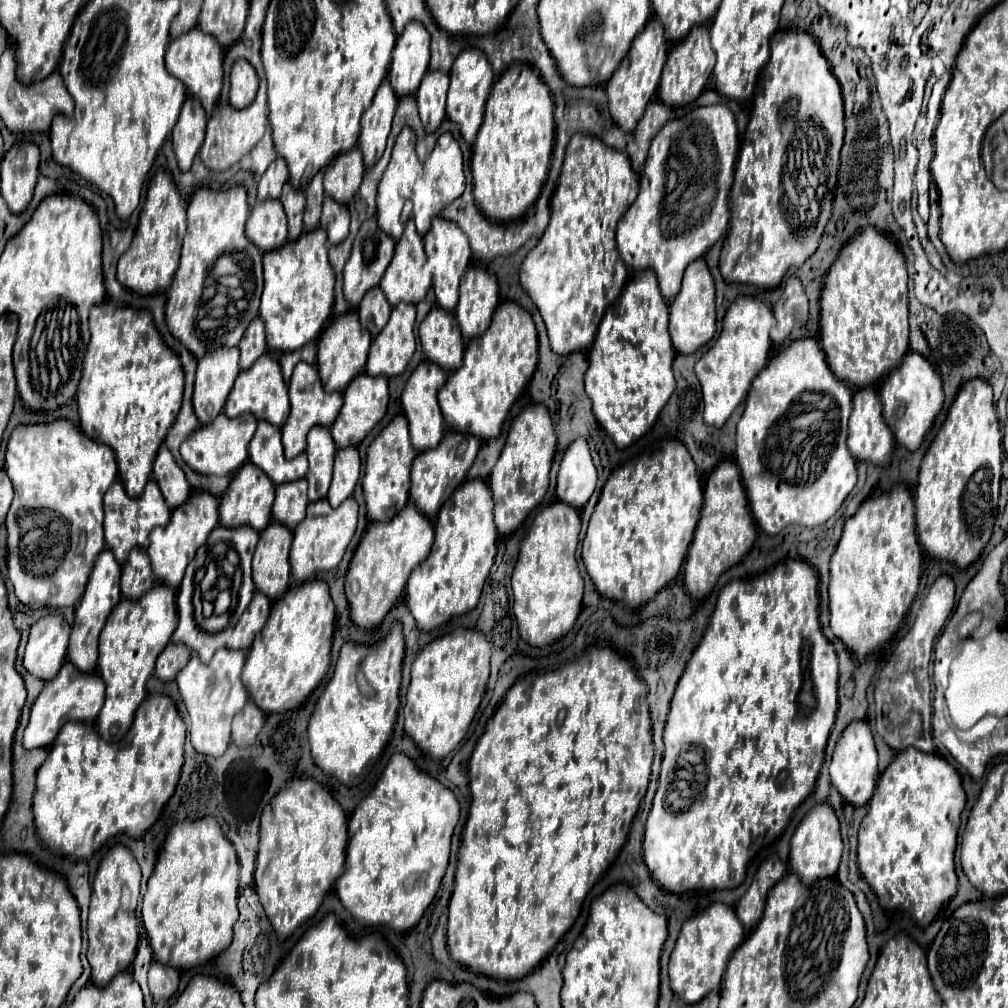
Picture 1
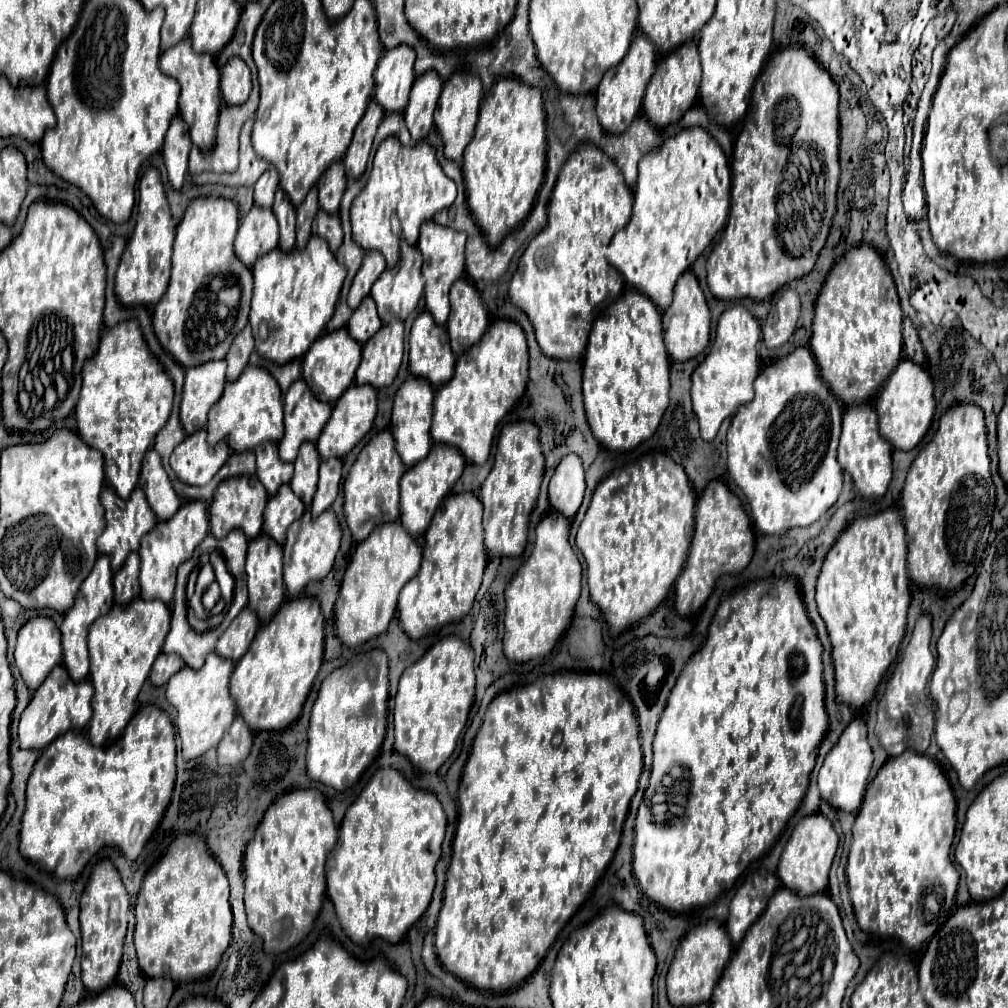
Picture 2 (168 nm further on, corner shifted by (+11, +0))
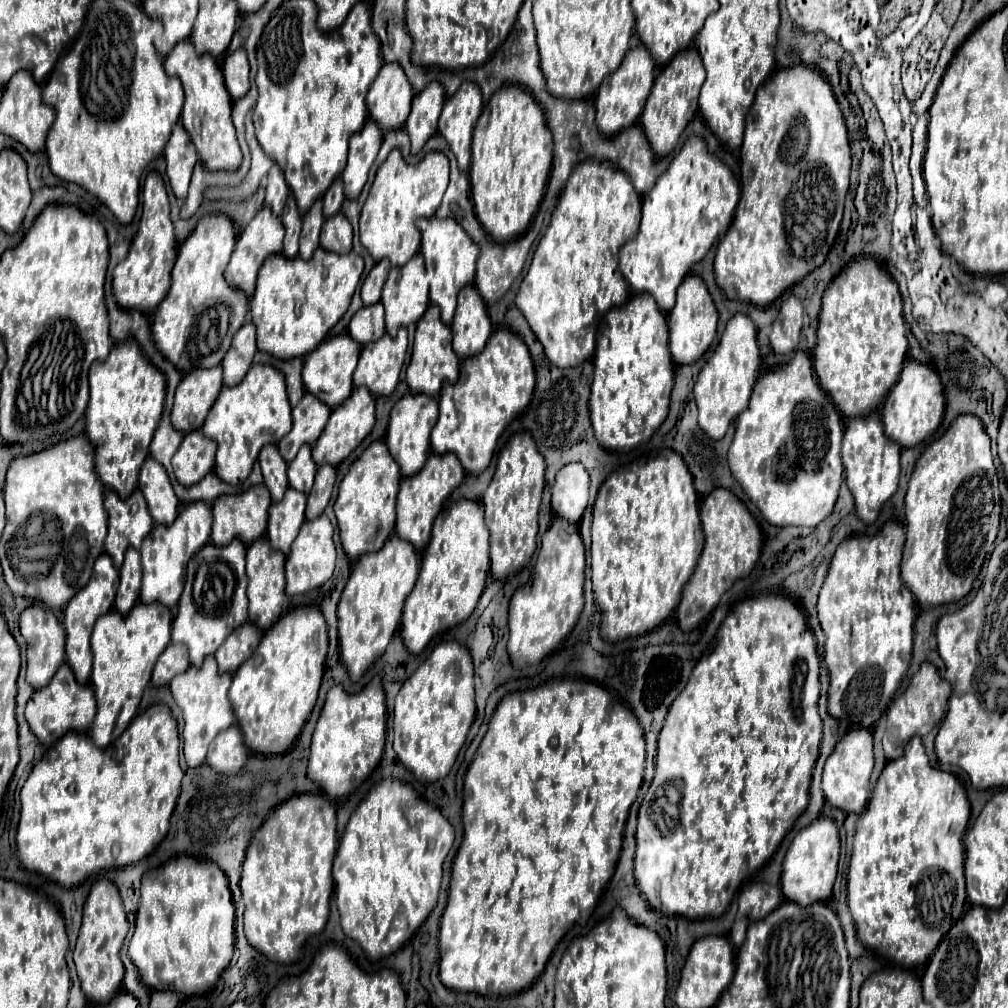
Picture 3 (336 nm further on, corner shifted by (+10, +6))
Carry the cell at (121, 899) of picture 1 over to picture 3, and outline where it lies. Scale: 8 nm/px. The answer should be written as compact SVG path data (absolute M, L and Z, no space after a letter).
M109 879L97 881L85 901L83 925L79 931L77 947L73 951L73 961L77 967L77 975L81 979L81 989L89 1001L109 1003L109 999L121 989L123 963L119 959L119 951L123 947L127 931L129 931L129 921L117 885L111 883Z

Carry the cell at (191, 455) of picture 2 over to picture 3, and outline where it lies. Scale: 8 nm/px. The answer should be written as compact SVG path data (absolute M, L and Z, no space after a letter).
M191 431L185 435L177 453L173 455L173 471L181 485L189 487L201 481L215 465L217 443L207 439L201 431Z

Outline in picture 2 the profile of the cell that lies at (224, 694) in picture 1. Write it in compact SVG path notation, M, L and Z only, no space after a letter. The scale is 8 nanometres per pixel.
M210 653L202 669L194 671L190 667L184 667L172 677L172 681L168 681L166 699L178 711L176 727L182 739L182 757L186 761L194 761L202 757L208 749L216 747L220 743L220 737L236 717L236 705L228 693L232 669L234 669L232 661L220 659L216 657L216 653Z

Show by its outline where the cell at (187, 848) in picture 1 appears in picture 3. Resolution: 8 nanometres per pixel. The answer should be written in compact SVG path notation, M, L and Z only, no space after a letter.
M179 855L165 861L155 871L147 871L141 879L141 903L137 909L135 933L129 943L129 957L141 971L141 981L151 989L171 989L187 997L203 993L217 983L233 957L233 923L235 905L225 873L211 861L197 861L189 855Z

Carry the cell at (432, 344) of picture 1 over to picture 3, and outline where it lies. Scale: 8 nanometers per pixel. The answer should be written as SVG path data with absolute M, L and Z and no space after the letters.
M429 305L425 315L419 319L417 331L415 331L413 355L411 355L411 363L407 367L409 389L437 397L439 391L441 391L443 381L447 379L447 381L455 383L457 375L459 375L459 357L451 349L451 329L441 321L439 307Z

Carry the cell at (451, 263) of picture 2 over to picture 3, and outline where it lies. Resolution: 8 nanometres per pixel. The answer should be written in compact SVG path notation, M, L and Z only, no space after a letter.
M419 219L417 227L421 231L421 255L427 265L429 299L431 303L439 305L441 319L449 325L455 313L459 289L465 287L465 283L471 283L475 277L475 261L479 255L479 247L465 233L465 229L455 223L455 219Z

